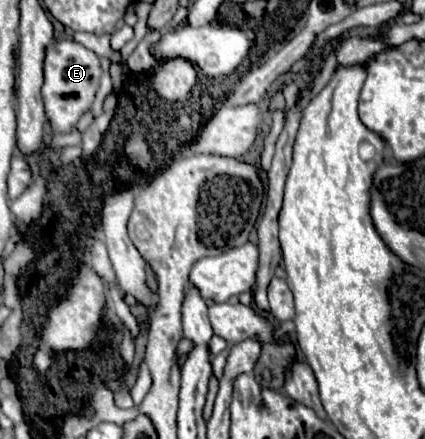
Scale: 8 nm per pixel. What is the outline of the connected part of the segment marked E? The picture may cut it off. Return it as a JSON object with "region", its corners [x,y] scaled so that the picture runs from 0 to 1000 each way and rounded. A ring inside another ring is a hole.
{"region":[[[134,91],[111,109],[106,128],[106,191],[101,191],[101,228],[106,228],[106,255],[120,273],[125,301],[158,305],[181,282],[186,264],[214,246],[224,228],[224,210],[233,200],[238,178],[238,146],[233,128],[200,105],[181,100],[176,91]]]}

